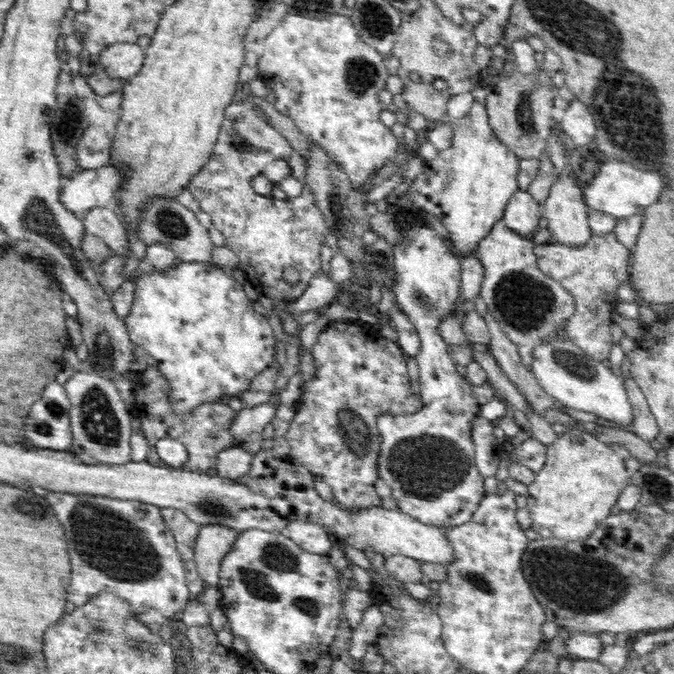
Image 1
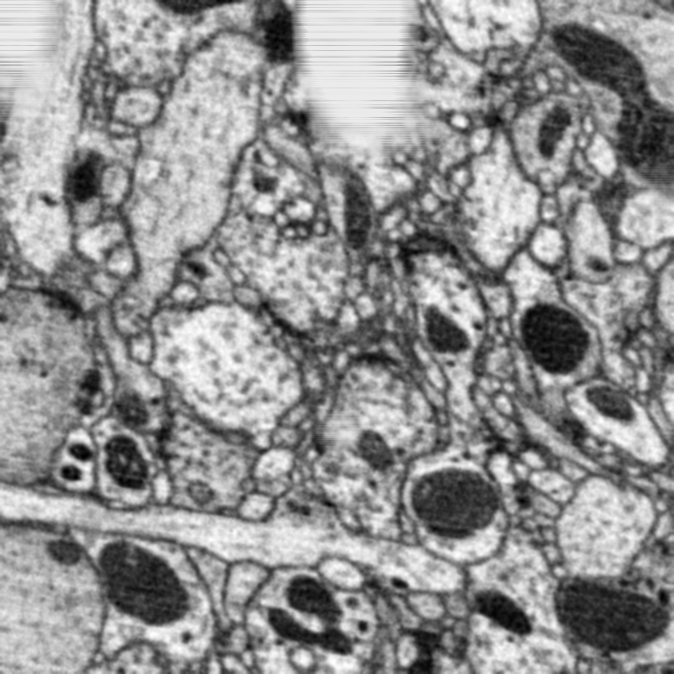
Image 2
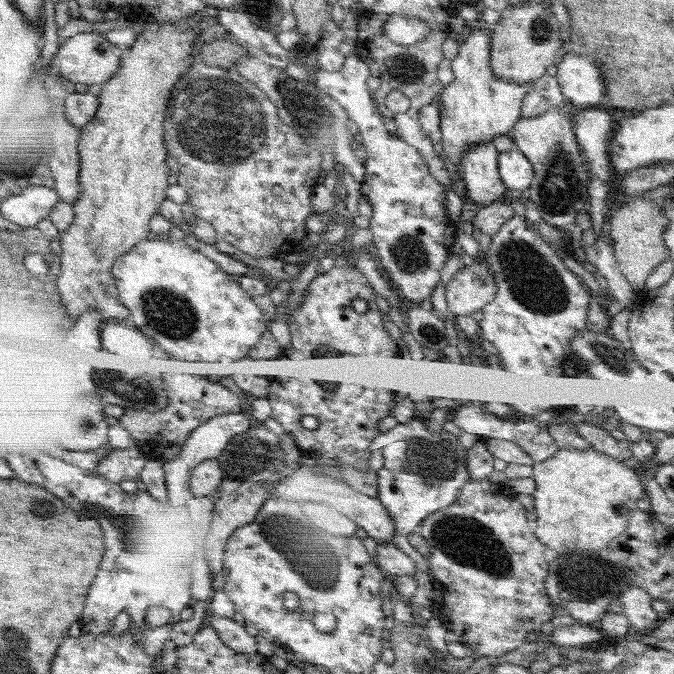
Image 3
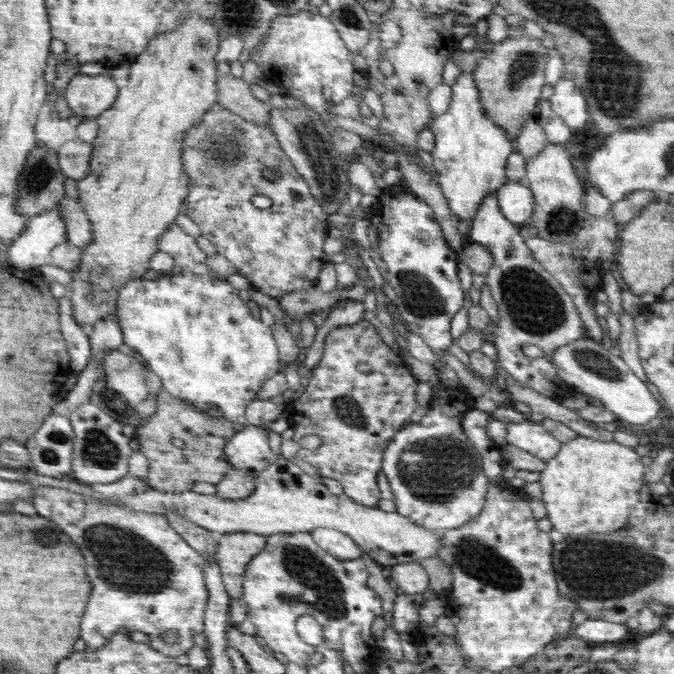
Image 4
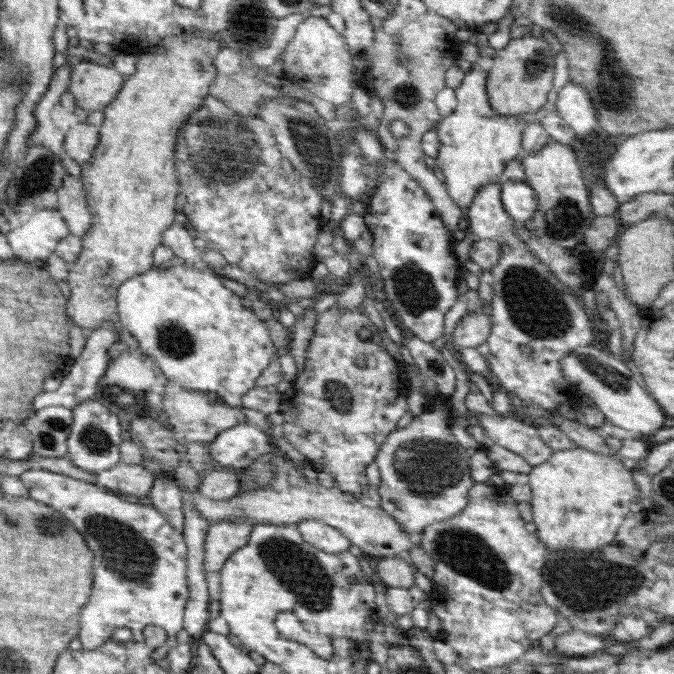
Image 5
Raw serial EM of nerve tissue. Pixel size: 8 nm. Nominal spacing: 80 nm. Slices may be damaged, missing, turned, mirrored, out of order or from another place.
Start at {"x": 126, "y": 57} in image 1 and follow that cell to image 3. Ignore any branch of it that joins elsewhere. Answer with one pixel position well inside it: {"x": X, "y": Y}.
{"x": 87, "y": 58}

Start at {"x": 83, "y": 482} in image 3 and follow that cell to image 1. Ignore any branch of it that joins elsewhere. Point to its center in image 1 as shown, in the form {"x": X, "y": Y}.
{"x": 120, "y": 546}

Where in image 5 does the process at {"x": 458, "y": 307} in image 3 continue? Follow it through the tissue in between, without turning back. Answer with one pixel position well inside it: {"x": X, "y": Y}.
{"x": 473, "y": 331}

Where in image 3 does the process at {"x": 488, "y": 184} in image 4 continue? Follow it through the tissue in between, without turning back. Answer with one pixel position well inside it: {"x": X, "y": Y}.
{"x": 478, "y": 107}

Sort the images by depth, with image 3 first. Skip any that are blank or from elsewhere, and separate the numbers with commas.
3, 5, 4, 2, 1

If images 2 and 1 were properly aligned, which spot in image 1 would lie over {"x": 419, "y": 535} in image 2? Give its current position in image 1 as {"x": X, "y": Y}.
{"x": 390, "y": 498}

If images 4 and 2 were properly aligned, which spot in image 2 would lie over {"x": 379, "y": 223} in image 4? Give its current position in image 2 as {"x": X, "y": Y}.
{"x": 406, "y": 258}

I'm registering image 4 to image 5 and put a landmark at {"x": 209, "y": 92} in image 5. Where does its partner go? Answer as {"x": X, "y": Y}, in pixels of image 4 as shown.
{"x": 205, "y": 93}

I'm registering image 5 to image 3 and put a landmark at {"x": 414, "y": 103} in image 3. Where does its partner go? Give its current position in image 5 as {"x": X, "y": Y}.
{"x": 417, "y": 132}

